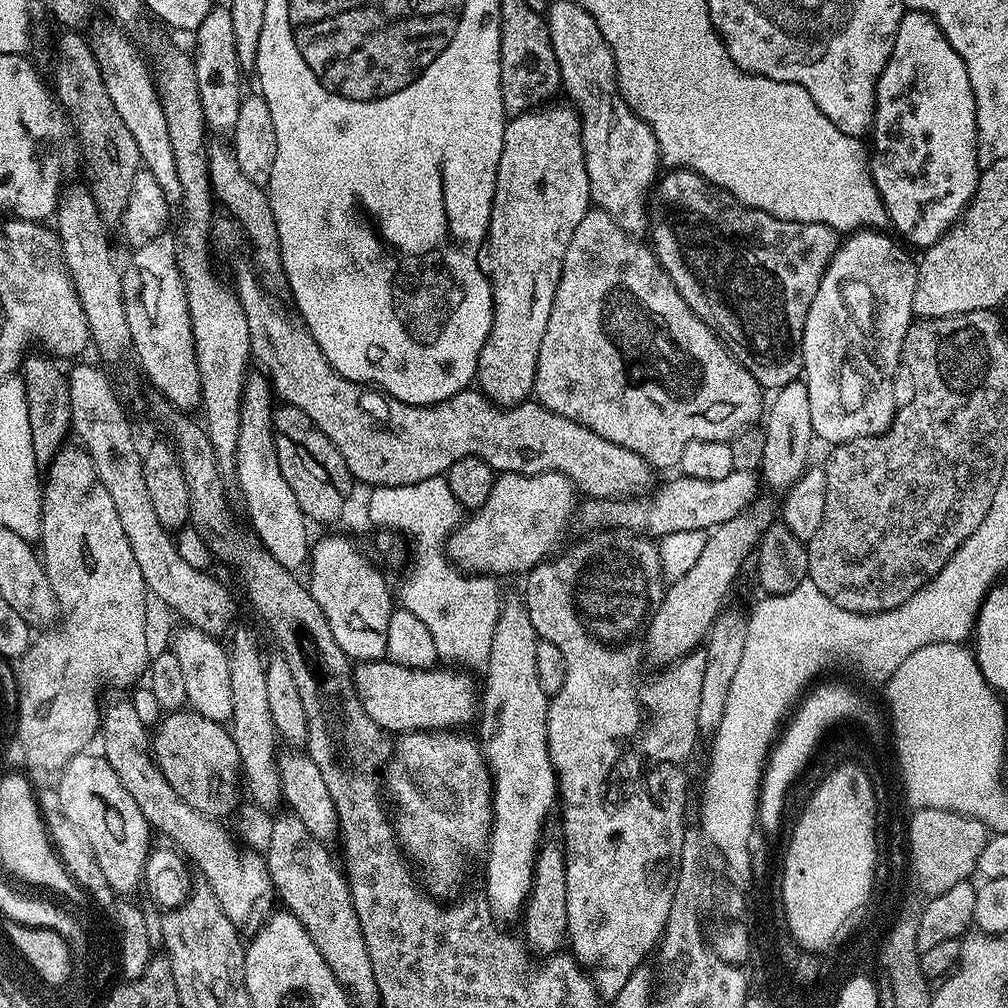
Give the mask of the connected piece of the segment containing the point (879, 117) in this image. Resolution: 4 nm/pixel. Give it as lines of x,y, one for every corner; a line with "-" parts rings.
908,10
900,20
894,50
878,78
876,117
872,119
871,136
872,181
886,206
889,223
896,226
913,249
923,250
937,244
963,216
976,193
982,169
978,162
976,99
970,86
970,74
954,46
950,46
937,26
936,19
925,12

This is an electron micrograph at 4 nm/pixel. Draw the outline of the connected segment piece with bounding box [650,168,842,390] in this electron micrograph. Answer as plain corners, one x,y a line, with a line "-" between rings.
674,168
665,171
655,185
651,236
657,261
674,282
678,294
682,294
686,306
724,341
728,351
758,381
761,389
775,390
801,379
799,346
804,337
806,314
828,263
842,243
835,228
818,222
790,222
757,208
747,208
702,174
689,168

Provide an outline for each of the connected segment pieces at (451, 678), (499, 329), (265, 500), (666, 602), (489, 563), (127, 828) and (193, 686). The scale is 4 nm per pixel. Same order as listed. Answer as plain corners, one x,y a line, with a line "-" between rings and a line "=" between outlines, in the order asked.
390,659
365,660
354,668
354,679
358,698
370,718
385,733
403,734
405,732
435,732
437,730
460,730
477,719
478,684
471,680
469,673
452,666
433,666
431,668
407,668
=
567,103
564,104
556,104
553,108
544,108
548,106
533,107
527,112
513,115
504,125
502,158
498,162
492,217
488,223
488,235
486,237
486,275
492,286
492,325
490,326
490,334
486,338
486,346
482,346
482,354
478,358
478,366
476,367
479,391
483,392
493,404
501,406
523,404
533,395
536,386
538,350
542,346
542,334
546,334
546,322
550,322
550,306
554,302
562,262
566,258
566,246
570,246
570,238
574,238
574,230
578,230
578,222
582,222
584,215
590,211
592,195
586,178
586,158
580,141
580,116
576,113
575,108
=
262,376
249,377
245,381
242,404
242,424
239,427
238,450
236,451
236,471
234,478
242,492
249,527
260,539
260,544
279,565
288,571
299,571
310,558
308,540
308,519
298,505
294,490
287,485
278,465
277,451
274,450
271,385
=
770,501
759,502
749,504
736,517
711,529
704,537
702,554
696,559
694,566
690,566
690,570
686,570
682,578
671,581
665,587
662,602
646,625
646,648
651,659
653,656
657,660
657,665
667,666
681,656
697,651
705,643
712,624
725,607
724,599
727,598
744,559
747,556
749,559
759,545
760,535
777,519
777,509
776,512
772,509
=
517,472
497,475
490,498
453,530
446,541
448,559
469,574
501,578
507,572
527,574
553,551
564,527
574,520
578,488
572,479
557,472
527,476
=
81,754
72,757
59,773
60,783
55,785
61,798
62,810
93,847
91,859
100,867
104,880
113,893
132,892
141,887
144,867
153,847
153,829
138,808
138,802
130,798
122,778
114,774
114,766
103,755
=
184,622
180,626
172,632
170,650
174,658
178,658
178,666
182,666
182,678
186,682
188,695
187,707
211,720
231,721
234,694
230,688
228,648
220,645
217,637
198,630
190,623

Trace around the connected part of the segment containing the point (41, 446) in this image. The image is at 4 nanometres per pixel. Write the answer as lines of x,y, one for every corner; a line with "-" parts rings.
48,354
25,355
22,365
22,379
26,390
28,417
30,418
30,438
34,446
35,467
47,470
52,459
65,447
67,436
72,432
70,418
70,386
65,369
60,369
55,359

